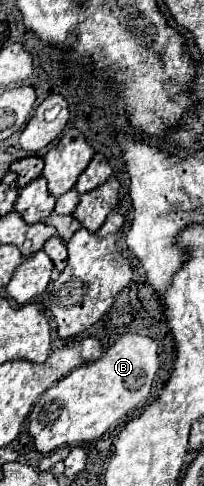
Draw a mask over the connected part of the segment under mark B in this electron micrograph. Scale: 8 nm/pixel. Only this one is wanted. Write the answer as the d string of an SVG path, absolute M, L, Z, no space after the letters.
M139 334L121 336L99 360L75 368L37 400L29 414L29 434L35 448L49 454L63 444L77 446L103 436L105 428L111 428L117 420L149 398L157 370L159 360L153 338Z

